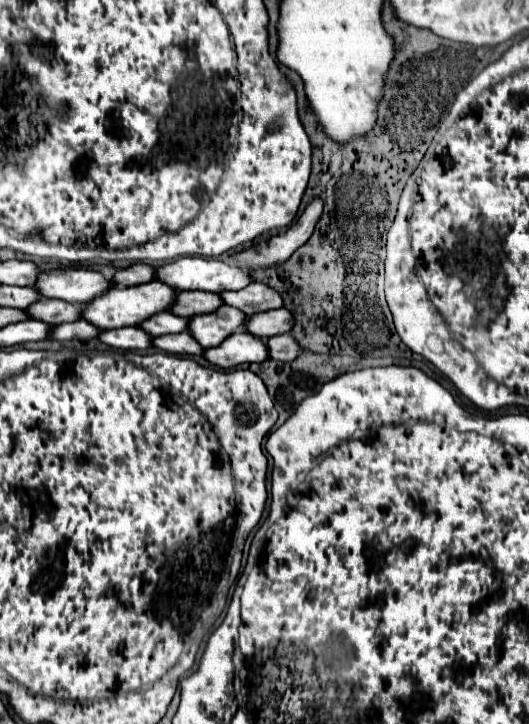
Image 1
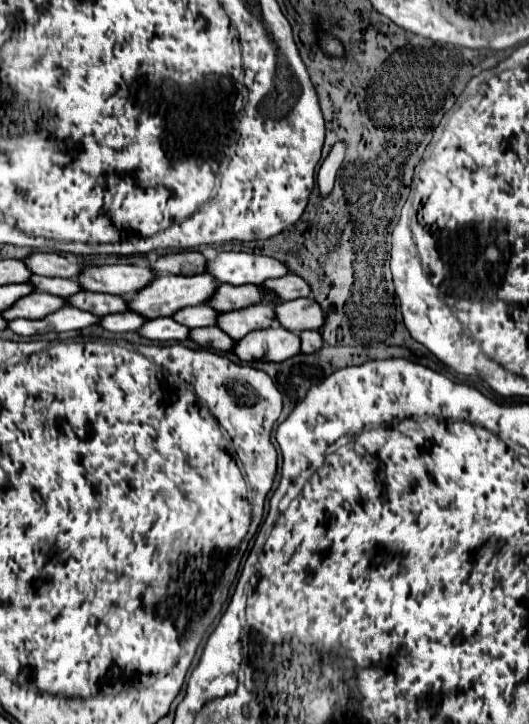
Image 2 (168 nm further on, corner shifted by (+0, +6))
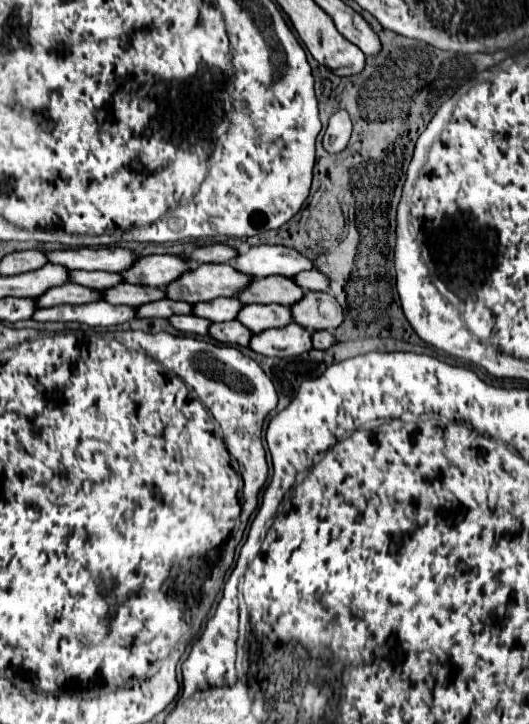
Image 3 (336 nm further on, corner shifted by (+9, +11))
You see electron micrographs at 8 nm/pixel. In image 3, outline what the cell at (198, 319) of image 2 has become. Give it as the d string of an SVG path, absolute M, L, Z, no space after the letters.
M214 298L210 302L198 302L192 306L192 314L206 318L210 322L228 322L234 320L238 314L238 308L242 308L240 300L232 298Z

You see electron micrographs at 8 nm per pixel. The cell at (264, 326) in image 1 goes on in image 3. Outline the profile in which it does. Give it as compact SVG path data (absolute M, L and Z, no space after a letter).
M306 292L302 300L290 306L290 312L292 320L308 332L334 330L342 322L342 308L326 292Z

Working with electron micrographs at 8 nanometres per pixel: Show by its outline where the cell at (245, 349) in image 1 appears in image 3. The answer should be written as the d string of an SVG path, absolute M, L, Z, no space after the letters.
M290 322L282 328L270 328L266 332L254 334L248 344L256 354L262 356L298 356L302 352L308 352L312 348L310 344L310 332L306 328L300 328L298 324Z

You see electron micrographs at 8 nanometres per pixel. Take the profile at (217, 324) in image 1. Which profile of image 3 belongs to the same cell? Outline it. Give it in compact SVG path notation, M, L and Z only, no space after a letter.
M250 304L240 308L236 320L244 324L252 334L258 334L266 328L286 326L292 320L292 316L290 308L282 304Z

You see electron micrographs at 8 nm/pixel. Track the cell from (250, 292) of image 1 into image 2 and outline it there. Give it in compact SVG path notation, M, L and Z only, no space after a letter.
M285 275L279 279L271 279L263 283L263 289L275 291L281 301L291 301L291 299L299 299L299 297L309 297L311 289L307 285L307 281L303 281L297 275Z

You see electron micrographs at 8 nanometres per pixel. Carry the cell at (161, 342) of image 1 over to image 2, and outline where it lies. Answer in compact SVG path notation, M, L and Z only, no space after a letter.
M199 327L199 329L191 329L191 339L207 349L215 349L215 351L233 351L235 347L235 339L227 337L227 333L223 333L219 327Z

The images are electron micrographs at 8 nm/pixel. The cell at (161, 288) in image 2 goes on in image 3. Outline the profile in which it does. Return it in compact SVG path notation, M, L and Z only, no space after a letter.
M198 264L190 268L186 276L164 286L164 290L168 300L196 304L218 296L234 296L250 280L250 276L236 272L230 264Z

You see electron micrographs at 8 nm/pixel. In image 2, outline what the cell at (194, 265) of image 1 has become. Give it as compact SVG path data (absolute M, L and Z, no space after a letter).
M219 253L217 259L207 263L207 271L219 281L229 285L245 285L255 283L261 285L267 279L277 279L287 275L287 265L283 261L267 257L267 255L253 255L253 253Z

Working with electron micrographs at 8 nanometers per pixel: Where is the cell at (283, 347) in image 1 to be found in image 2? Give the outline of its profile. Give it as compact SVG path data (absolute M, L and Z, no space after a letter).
M303 331L301 333L301 353L315 353L323 347L323 337L319 331Z

